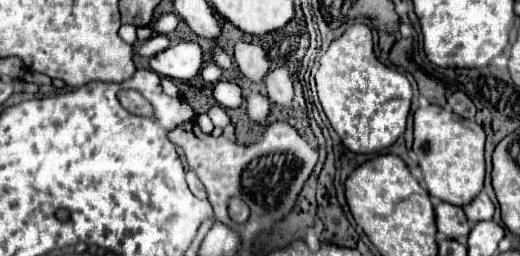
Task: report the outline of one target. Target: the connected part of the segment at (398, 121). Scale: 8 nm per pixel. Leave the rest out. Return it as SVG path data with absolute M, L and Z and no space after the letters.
M362 23L348 27L322 55L316 87L330 125L352 153L378 153L390 147L406 129L412 103L410 81L376 59L372 31Z

